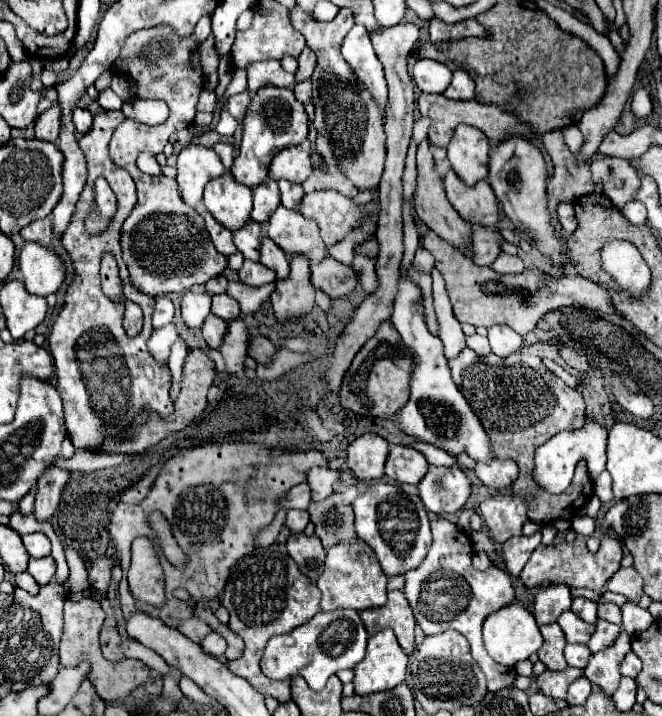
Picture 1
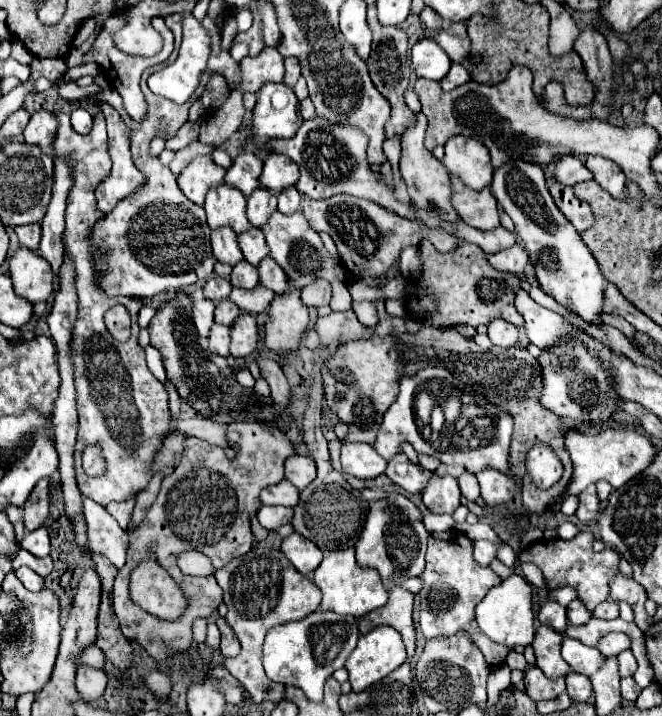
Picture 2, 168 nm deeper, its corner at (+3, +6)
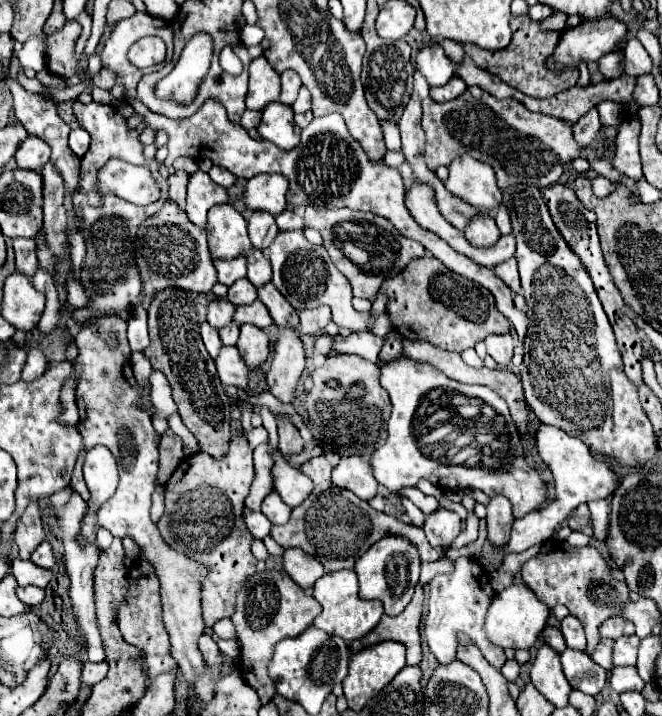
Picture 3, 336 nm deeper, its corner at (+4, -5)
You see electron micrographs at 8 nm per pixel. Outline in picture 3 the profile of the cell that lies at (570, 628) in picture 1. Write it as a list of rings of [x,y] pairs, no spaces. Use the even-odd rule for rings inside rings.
[[[604,638],[604,640],[600,640],[600,644],[596,646],[596,650],[594,650],[594,654],[592,654],[592,660],[594,660],[598,666],[602,666],[604,670],[614,668],[614,664],[612,664],[612,646],[614,646],[614,640]]]

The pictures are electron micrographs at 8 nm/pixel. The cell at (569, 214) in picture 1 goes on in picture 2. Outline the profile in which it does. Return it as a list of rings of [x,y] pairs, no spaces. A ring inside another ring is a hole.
[[[549,183],[549,191],[551,191],[553,201],[559,207],[559,211],[573,223],[573,227],[579,233],[591,227],[591,223],[593,223],[593,211],[591,211],[591,207],[587,203],[579,201],[573,195],[571,187],[565,187],[565,185],[559,185],[559,183]]]

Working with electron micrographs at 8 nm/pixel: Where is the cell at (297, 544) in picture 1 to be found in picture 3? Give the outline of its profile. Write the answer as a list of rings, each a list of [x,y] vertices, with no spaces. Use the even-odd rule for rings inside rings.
[[[290,548],[284,552],[284,570],[304,590],[312,588],[314,582],[324,574],[322,564],[302,548]]]

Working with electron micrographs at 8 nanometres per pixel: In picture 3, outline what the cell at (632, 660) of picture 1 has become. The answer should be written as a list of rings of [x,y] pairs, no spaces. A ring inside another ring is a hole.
[[[616,666],[610,672],[610,686],[622,694],[628,690],[642,690],[644,688],[644,680],[638,676],[636,666]]]

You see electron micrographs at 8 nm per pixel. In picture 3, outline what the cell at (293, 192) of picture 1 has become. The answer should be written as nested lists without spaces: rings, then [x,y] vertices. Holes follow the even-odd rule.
[[[284,210],[282,214],[276,216],[276,224],[282,232],[284,230],[298,230],[298,228],[304,228],[304,218],[296,210]]]

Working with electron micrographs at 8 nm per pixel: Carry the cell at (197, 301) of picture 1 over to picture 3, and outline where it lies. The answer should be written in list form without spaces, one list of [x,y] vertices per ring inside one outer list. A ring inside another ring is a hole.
[[[204,322],[204,324],[200,326],[200,334],[202,334],[202,340],[204,340],[204,346],[206,346],[208,354],[210,354],[212,358],[216,358],[218,352],[220,352],[220,348],[222,348],[222,342],[220,342],[218,330],[212,328],[208,322]]]

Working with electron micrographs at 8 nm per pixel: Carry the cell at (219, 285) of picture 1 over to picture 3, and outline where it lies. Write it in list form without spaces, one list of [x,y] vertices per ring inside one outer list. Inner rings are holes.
[[[216,298],[208,304],[208,322],[210,326],[214,326],[216,330],[224,328],[226,324],[232,324],[232,316],[234,316],[236,306],[230,304],[224,298]]]

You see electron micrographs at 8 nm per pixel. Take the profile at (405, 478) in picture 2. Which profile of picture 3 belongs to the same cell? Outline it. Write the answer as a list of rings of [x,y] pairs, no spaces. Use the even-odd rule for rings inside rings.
[[[404,488],[404,490],[400,490],[398,494],[410,498],[424,514],[432,514],[432,512],[436,512],[436,510],[440,508],[440,504],[438,504],[438,500],[436,500],[434,496],[422,494],[418,488]]]

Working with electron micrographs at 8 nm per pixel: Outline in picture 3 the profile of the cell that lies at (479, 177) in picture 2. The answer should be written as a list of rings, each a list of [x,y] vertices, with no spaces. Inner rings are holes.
[[[470,156],[452,160],[450,176],[444,186],[450,194],[476,208],[494,210],[502,202],[502,192],[496,186],[494,170]]]

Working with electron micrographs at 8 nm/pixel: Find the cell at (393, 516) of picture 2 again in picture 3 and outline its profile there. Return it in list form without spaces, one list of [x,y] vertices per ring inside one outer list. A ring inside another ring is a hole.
[[[394,536],[382,538],[362,558],[356,560],[354,572],[358,574],[360,582],[360,596],[364,600],[380,600],[388,616],[398,616],[412,600],[420,576],[418,550],[404,538],[394,538]]]

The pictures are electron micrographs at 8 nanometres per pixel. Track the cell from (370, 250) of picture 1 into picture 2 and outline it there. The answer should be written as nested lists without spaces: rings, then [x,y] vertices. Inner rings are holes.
[[[333,195],[331,199],[323,201],[305,197],[301,203],[301,211],[315,231],[325,231],[333,237],[345,269],[355,279],[379,277],[387,273],[391,265],[397,261],[401,249],[417,245],[421,239],[429,239],[433,247],[441,253],[449,253],[451,249],[457,249],[461,243],[453,233],[443,231],[443,227],[429,227],[423,219],[399,217],[397,213],[383,209],[373,201],[351,195]]]

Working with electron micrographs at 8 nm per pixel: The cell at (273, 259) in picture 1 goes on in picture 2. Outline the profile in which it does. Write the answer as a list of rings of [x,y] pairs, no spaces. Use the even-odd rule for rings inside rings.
[[[265,257],[257,269],[259,269],[259,277],[261,277],[259,283],[273,289],[275,293],[283,293],[289,287],[287,275],[283,273],[283,269],[279,269],[279,265],[273,257]]]

